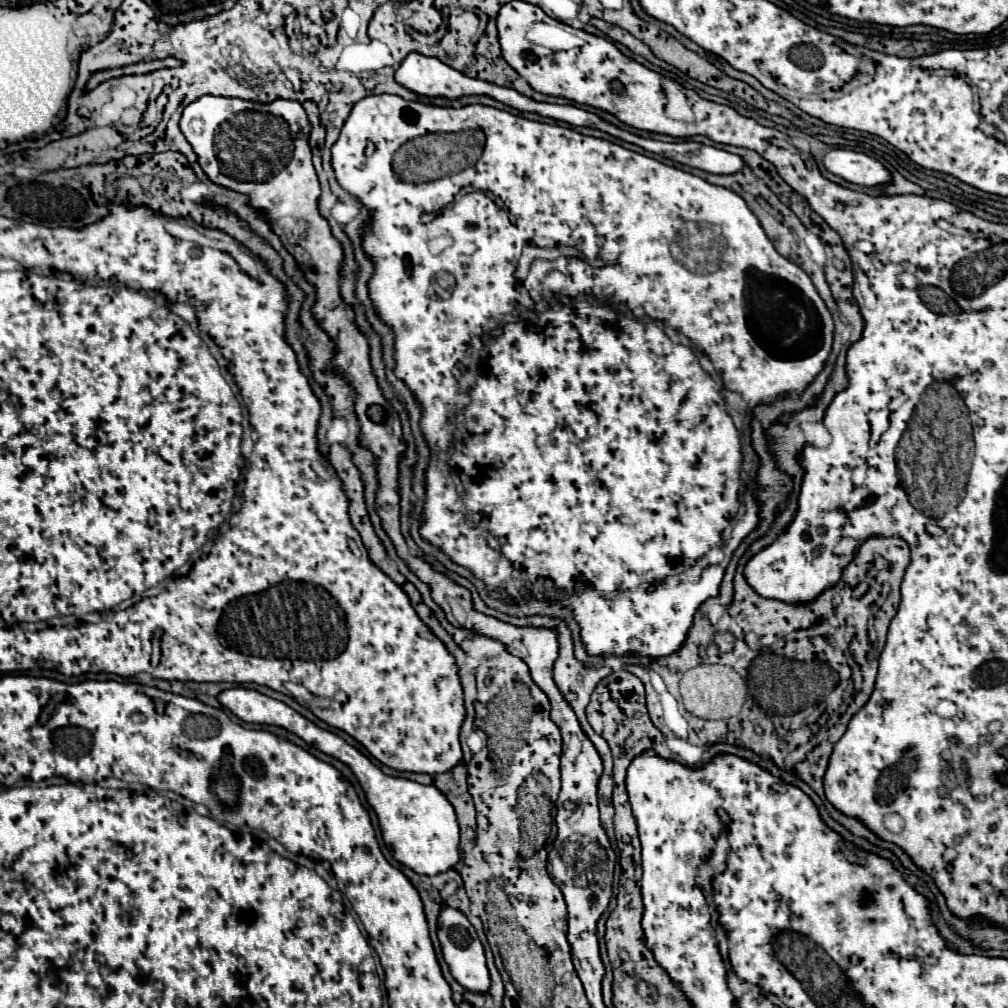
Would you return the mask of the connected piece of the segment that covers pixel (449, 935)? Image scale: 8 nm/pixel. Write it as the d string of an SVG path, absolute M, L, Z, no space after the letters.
M450 906L442 908L438 916L438 940L442 946L442 956L446 964L450 966L450 972L456 978L456 982L462 984L470 992L486 992L490 988L490 974L486 968L484 948L478 940L474 926L468 922L468 918L460 910L454 910Z

